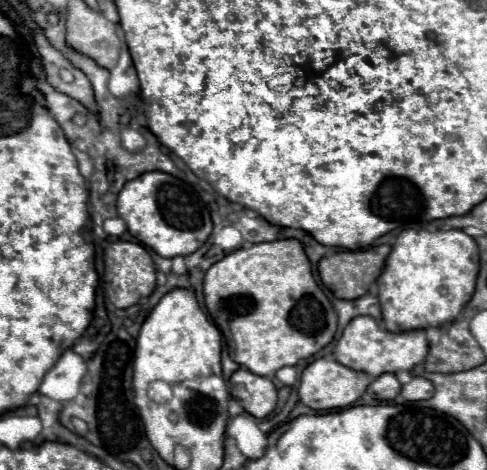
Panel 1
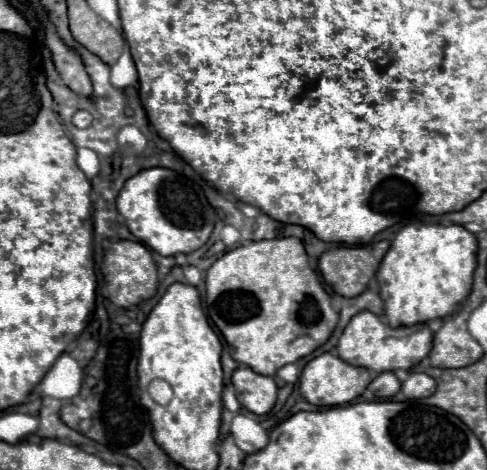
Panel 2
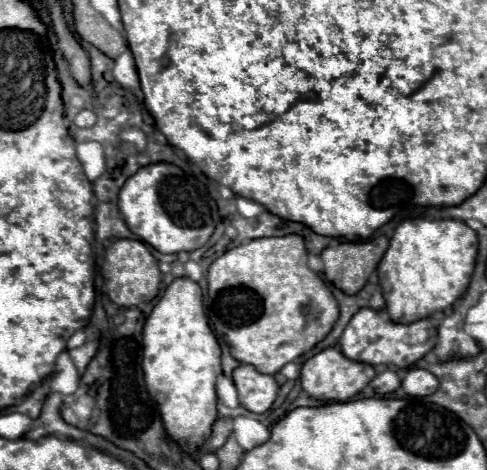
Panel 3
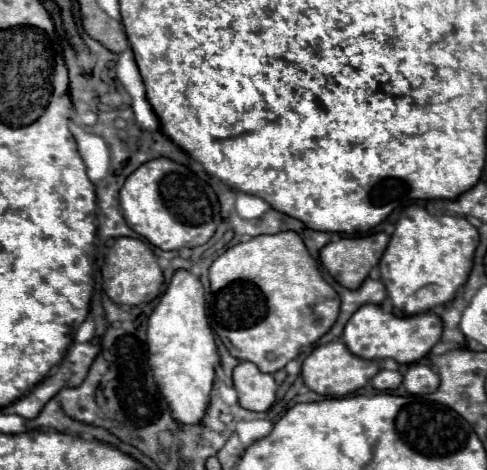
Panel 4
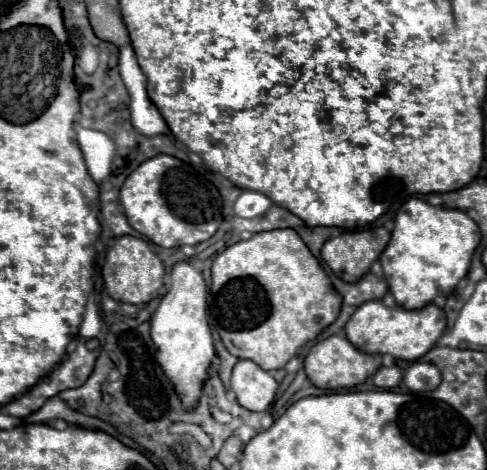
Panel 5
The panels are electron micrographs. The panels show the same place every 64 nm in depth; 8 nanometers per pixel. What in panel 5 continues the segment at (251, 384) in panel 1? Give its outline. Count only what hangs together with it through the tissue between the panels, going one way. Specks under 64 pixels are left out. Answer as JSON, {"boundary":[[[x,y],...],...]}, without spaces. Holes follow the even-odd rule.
{"boundary":[[[238,360],[232,370],[230,388],[236,394],[240,406],[252,412],[262,412],[272,404],[278,390],[278,382],[256,362]]]}

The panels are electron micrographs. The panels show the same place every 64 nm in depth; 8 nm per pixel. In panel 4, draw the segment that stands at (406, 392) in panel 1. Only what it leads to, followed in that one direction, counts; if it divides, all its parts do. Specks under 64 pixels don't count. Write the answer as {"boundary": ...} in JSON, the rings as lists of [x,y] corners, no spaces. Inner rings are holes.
{"boundary":[[[412,364],[404,374],[404,388],[410,394],[430,394],[438,388],[438,374],[426,364]]]}

